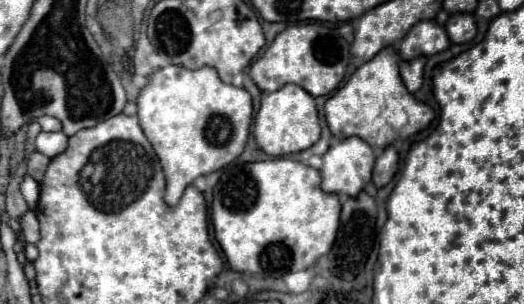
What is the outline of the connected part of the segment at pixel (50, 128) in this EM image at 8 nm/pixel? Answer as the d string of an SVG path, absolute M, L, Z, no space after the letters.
M41 116L41 118L37 118L37 122L41 124L43 132L55 132L55 130L61 130L63 128L61 120L57 120L53 116Z

